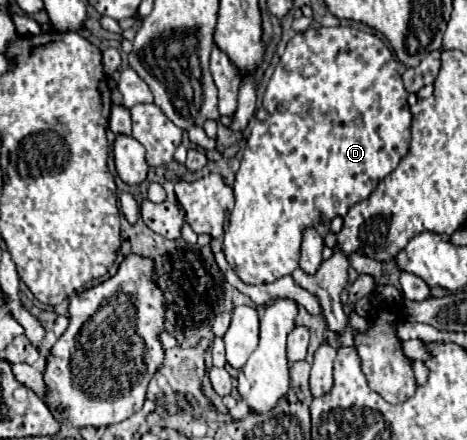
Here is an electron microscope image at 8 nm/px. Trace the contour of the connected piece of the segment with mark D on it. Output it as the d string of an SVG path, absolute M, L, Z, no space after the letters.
M308 27L302 33L296 33L288 45L284 55L280 57L274 75L266 87L262 107L258 109L254 117L254 125L250 131L250 137L244 147L244 155L240 161L240 169L236 173L236 183L234 183L234 209L228 219L228 229L224 233L224 255L234 273L248 285L258 285L258 283L272 283L284 275L292 275L292 271L298 267L300 261L300 243L302 243L302 233L306 227L318 227L320 223L332 221L336 215L346 215L346 211L366 199L374 187L390 175L400 159L408 153L408 143L410 143L410 107L408 107L408 91L404 89L402 77L396 71L396 61L390 53L390 49L382 43L372 33L356 31L350 27Z

